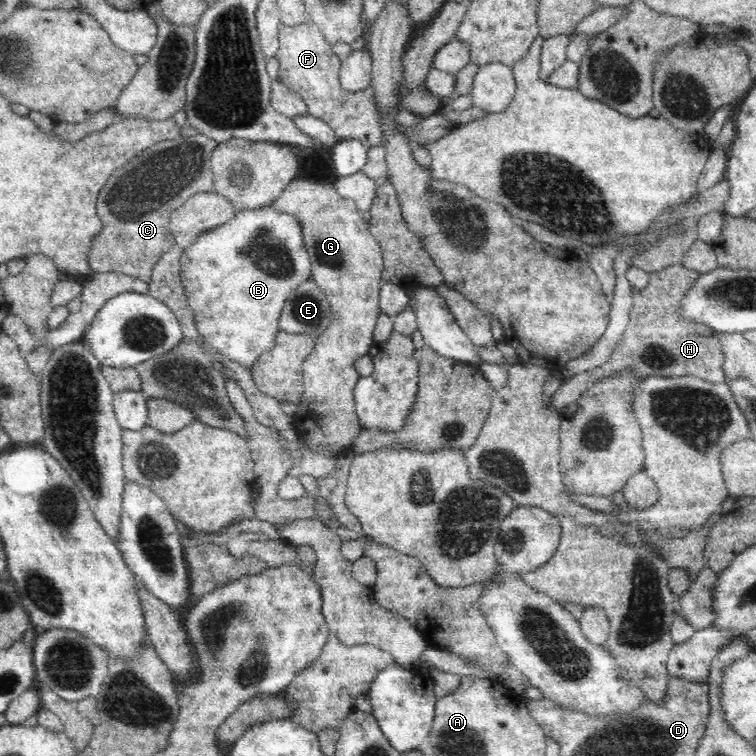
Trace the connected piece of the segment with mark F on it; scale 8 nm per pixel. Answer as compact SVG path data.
M306 20L296 26L279 26L280 44L275 57L279 60L278 79L290 90L297 92L307 105L308 114L322 120L334 130L335 136L348 140L360 140L365 148L384 145L381 114L368 91L350 92L342 88L339 78L341 60L334 54L332 45L326 42L322 31Z

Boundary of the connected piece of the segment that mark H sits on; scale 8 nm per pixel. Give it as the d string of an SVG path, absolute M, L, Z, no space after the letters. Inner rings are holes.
M678 263L658 272L651 272L646 288L631 288L633 301L629 312L629 323L612 351L609 361L601 367L565 379L563 386L551 397L556 410L560 412L574 404L583 392L594 387L601 378L614 376L630 366L640 378L688 375L697 376L713 384L725 383L721 332L704 323L688 321L678 311L686 292L692 288L692 284L700 278L700 275L698 271L690 270Z

